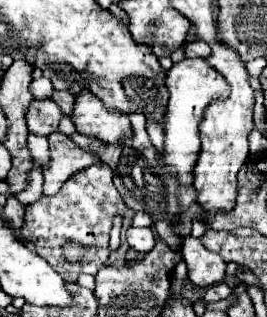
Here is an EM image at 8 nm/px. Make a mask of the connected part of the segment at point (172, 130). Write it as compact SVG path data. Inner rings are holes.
M182 59L176 63L166 75L166 87L170 93L168 107L164 113L164 151L160 153L166 167L176 171L176 179L182 187L190 187L194 181L194 165L200 153L200 121L204 117L204 109L216 101L230 95L230 87L226 79L210 67L204 59Z

